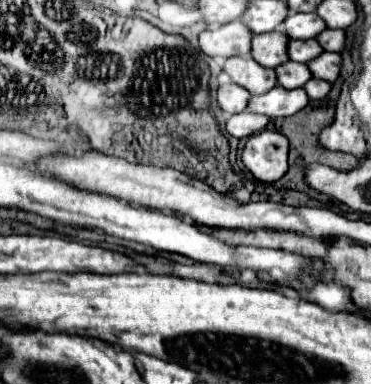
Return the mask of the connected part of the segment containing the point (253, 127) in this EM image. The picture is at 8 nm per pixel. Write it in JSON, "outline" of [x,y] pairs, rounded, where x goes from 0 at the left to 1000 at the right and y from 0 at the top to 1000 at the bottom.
{"outline":[[[655,289],[655,294],[623,299],[623,305],[612,310],[612,341],[617,341],[628,357],[655,362],[655,357],[677,357],[677,352],[709,341],[725,315],[730,315],[725,305],[709,305],[709,299],[677,294],[677,289]]]}

